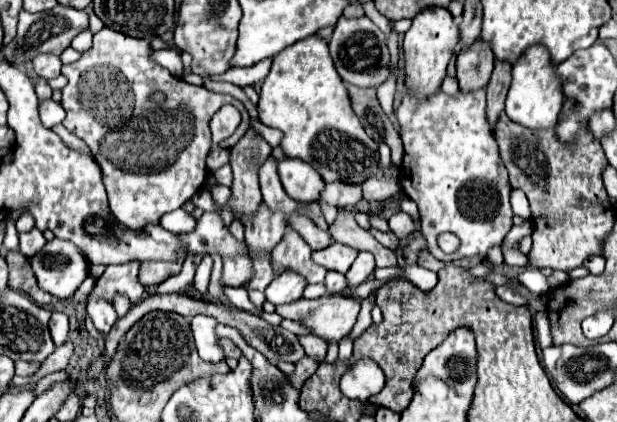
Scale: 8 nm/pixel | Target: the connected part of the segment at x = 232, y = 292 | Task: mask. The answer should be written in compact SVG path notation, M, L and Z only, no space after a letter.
M224 288L224 292L226 292L226 296L230 298L230 302L232 302L236 308L246 310L246 312L256 314L256 316L262 316L262 312L264 312L264 310L262 310L260 306L254 306L254 304L250 302L248 292L246 292L244 288Z

